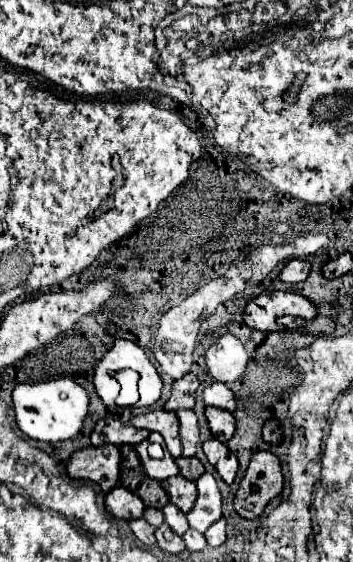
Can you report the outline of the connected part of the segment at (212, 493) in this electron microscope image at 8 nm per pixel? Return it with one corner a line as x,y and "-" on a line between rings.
208,472
196,482
196,486
198,486
198,500
186,516
190,528
206,532
222,516
222,494
216,484
216,478

